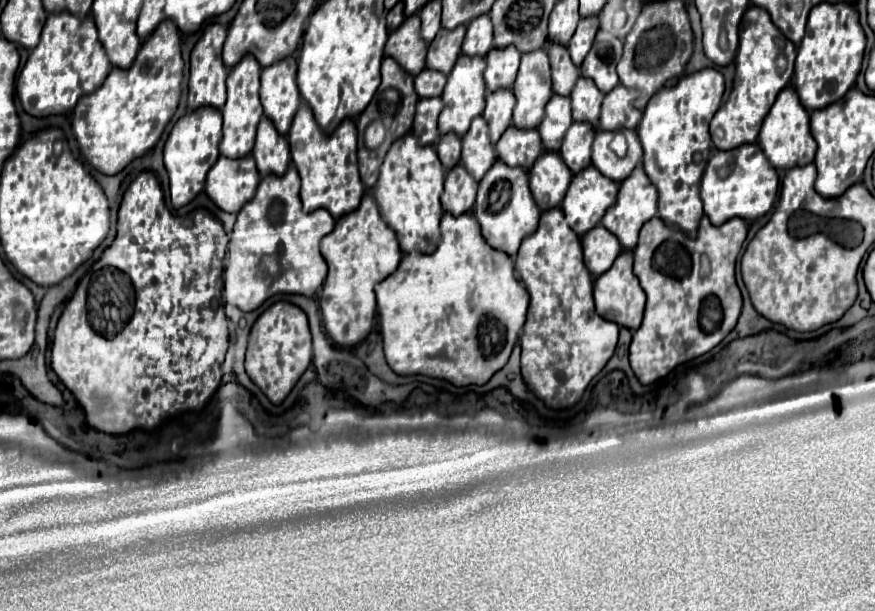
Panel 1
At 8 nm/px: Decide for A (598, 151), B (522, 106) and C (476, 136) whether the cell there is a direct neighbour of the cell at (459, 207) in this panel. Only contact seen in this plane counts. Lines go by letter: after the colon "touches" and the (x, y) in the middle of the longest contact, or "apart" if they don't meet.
A: apart
B: apart
C: touches (469, 172)

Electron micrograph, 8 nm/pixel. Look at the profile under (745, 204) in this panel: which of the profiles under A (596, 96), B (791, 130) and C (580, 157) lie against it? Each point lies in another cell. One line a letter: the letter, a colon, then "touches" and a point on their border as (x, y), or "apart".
A: apart
B: touches (766, 157)
C: apart

